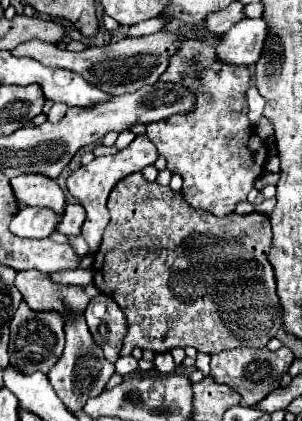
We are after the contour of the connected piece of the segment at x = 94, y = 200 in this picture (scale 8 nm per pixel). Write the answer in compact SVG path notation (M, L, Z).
M141 135L141 137L135 137L133 143L131 143L129 147L125 147L123 151L119 151L117 155L95 157L89 165L79 167L79 169L67 179L67 189L69 189L69 193L71 193L75 199L79 199L79 203L85 207L87 217L85 217L81 235L83 235L85 241L89 243L91 251L95 251L95 249L99 247L101 237L103 237L103 229L105 229L107 223L109 223L109 213L107 213L105 203L107 203L107 197L109 197L111 189L113 189L123 177L127 177L127 175L131 175L131 173L137 173L137 171L141 171L141 169L147 167L147 165L153 165L155 159L157 159L157 155L159 155L159 153L157 153L155 145L153 145L145 135Z

